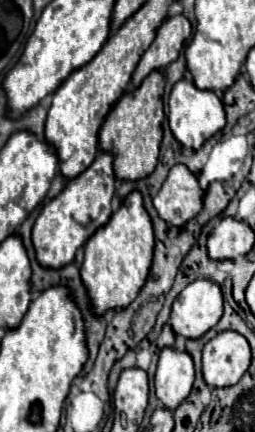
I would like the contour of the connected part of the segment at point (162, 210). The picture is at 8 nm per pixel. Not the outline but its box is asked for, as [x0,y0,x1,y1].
[154,165,202,227]

